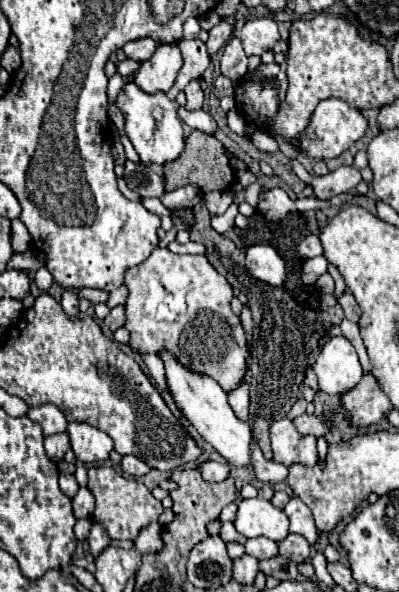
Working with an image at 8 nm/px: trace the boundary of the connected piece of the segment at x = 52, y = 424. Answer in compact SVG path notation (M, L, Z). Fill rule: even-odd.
M43 404L43 406L31 408L29 412L27 412L27 416L43 428L43 436L65 432L65 428L67 428L67 420L65 420L63 412L59 412L59 408L51 406L51 404Z

